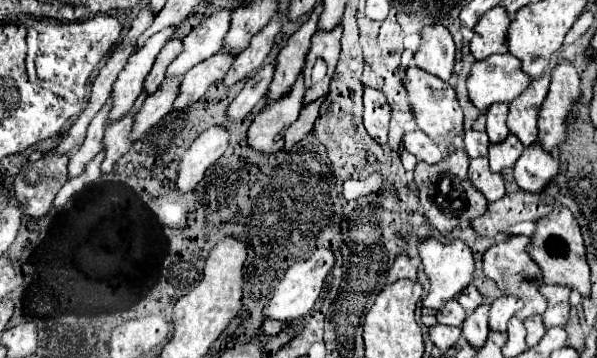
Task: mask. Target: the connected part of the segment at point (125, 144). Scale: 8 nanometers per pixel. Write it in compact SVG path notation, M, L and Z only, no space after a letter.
M143 91L133 109L129 113L125 113L121 119L109 123L107 127L107 133L105 133L105 161L103 161L103 173L111 173L113 165L117 163L119 157L123 157L131 147L133 147L133 141L131 141L131 129L133 129L133 123L135 123L135 115L137 111L141 111L141 105L145 103L145 99L149 97L147 91Z

